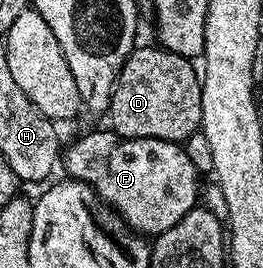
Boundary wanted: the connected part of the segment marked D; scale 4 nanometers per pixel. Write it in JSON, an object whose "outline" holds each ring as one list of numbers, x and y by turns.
{"outline":[[162,47,134,48,117,76,107,114,112,132,120,137,154,137,184,142,201,127,202,78,190,58]]}

